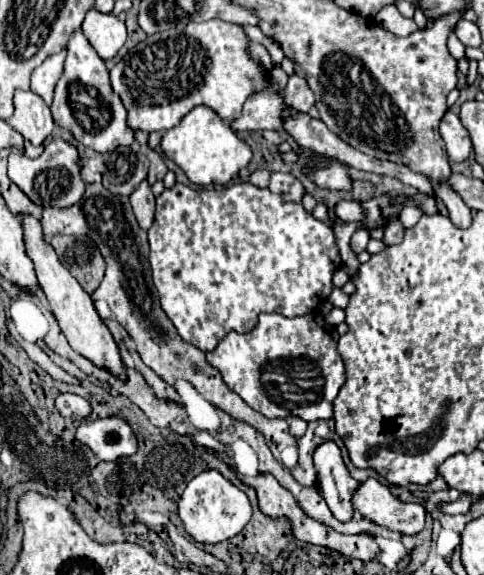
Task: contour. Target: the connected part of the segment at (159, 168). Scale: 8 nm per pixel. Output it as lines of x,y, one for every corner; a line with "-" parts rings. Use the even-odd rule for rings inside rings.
145,146
141,152
143,152
143,154
149,158
149,162
151,162
151,166
149,166
149,178
147,178
147,182
153,186
157,180
163,180
163,176
167,174
167,166
165,166
163,158
161,158
157,152
153,152
149,146

